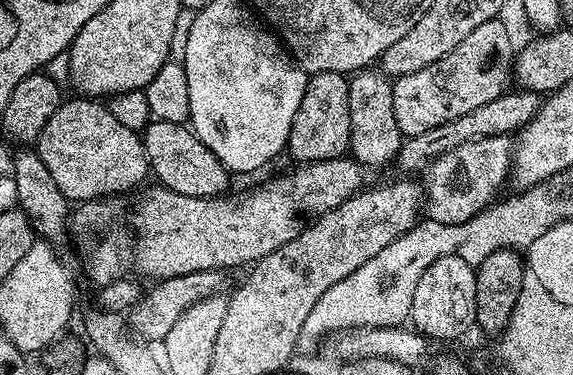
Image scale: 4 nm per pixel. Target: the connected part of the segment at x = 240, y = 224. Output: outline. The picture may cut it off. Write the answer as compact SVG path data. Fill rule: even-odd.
M340 158L338 160L318 160L312 164L299 164L296 172L287 172L284 176L275 176L272 180L264 182L260 188L255 188L252 192L247 192L244 196L235 196L232 200L223 200L227 198L204 198L201 196L186 196L185 194L177 194L173 190L162 186L154 186L139 201L136 202L135 208L133 204L133 264L137 269L140 268L147 276L152 276L152 281L158 282L168 280L169 278L177 278L185 274L193 274L201 270L228 270L227 268L239 268L250 266L255 261L265 258L269 254L273 254L273 250L277 250L281 246L285 246L285 242L293 242L293 238L297 238L297 234L301 234L310 226L317 218L321 218L325 214L329 214L333 210L337 210L337 206L341 206L341 202L345 202L349 198L353 198L358 192L364 191L363 175L365 169L353 158Z

